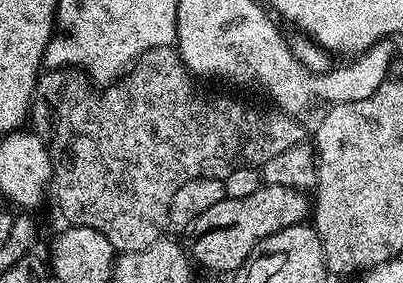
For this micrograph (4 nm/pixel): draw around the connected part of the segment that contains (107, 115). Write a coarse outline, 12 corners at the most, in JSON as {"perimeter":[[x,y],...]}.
{"perimeter":[[173,46],[101,90],[46,69],[28,123],[69,226],[156,245],[180,185],[307,138],[205,95]]}

